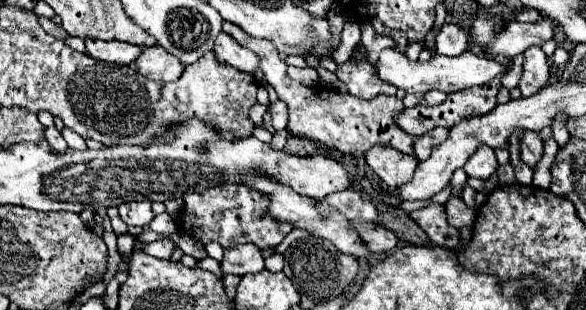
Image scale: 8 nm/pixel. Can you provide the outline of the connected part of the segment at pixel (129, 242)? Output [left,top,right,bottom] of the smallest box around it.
[117,233,134,259]

